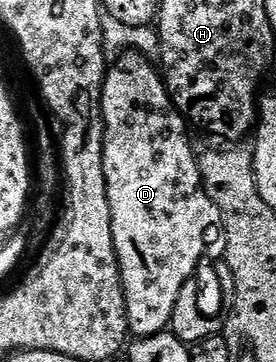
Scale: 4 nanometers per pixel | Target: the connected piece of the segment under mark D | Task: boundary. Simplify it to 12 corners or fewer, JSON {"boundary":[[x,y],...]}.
{"boundary":[[113,59],[104,173],[128,330],[171,325],[222,214],[161,73]]}

